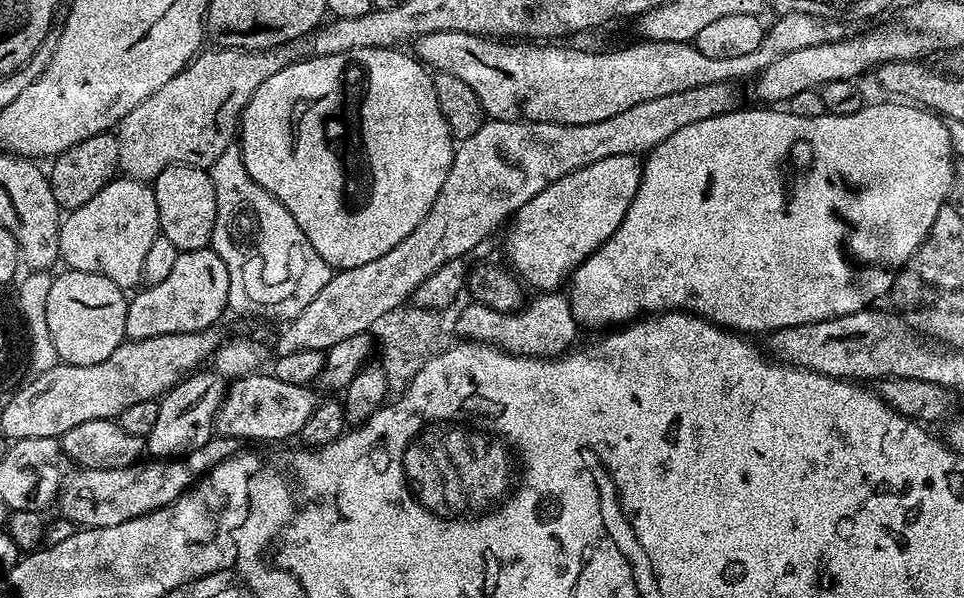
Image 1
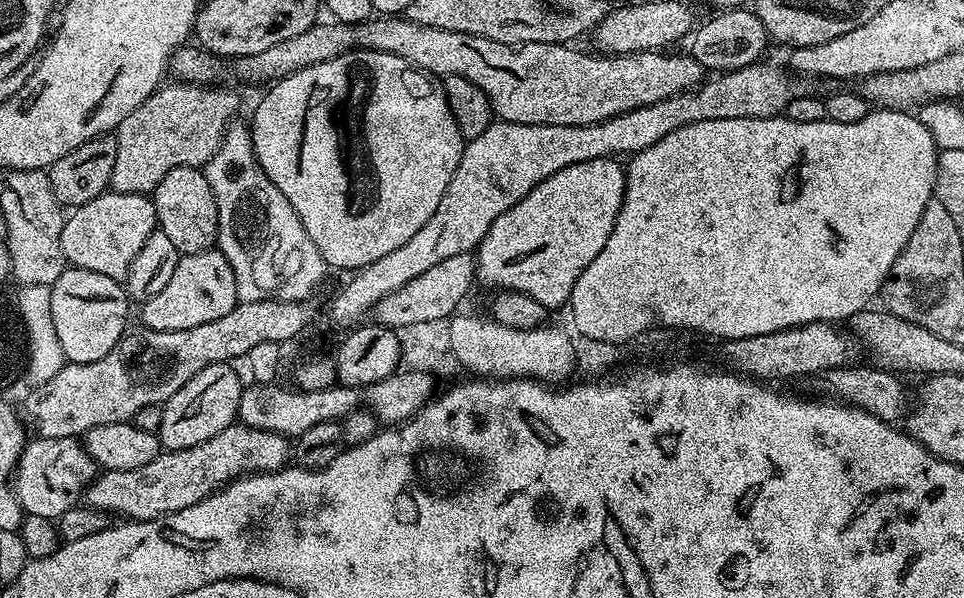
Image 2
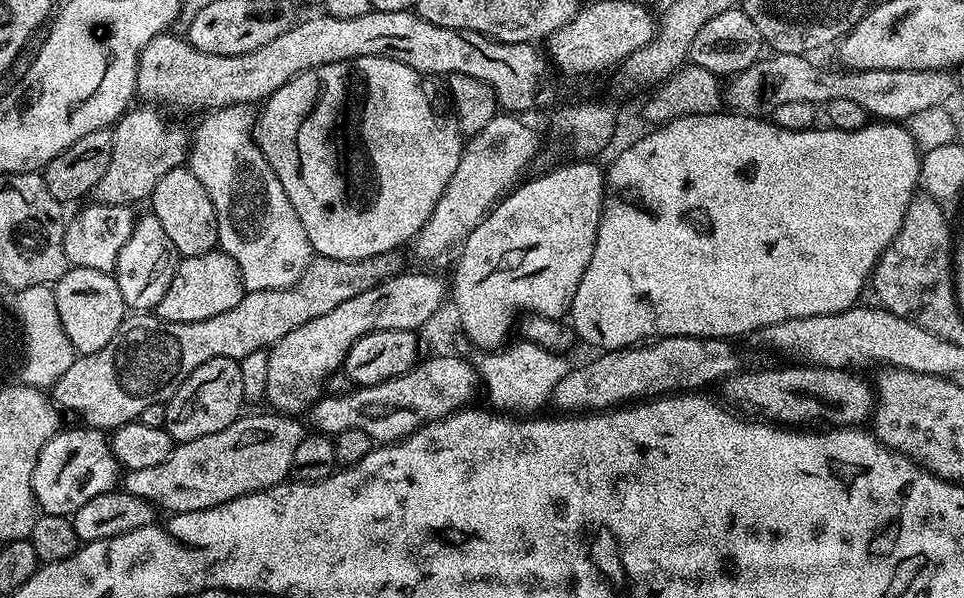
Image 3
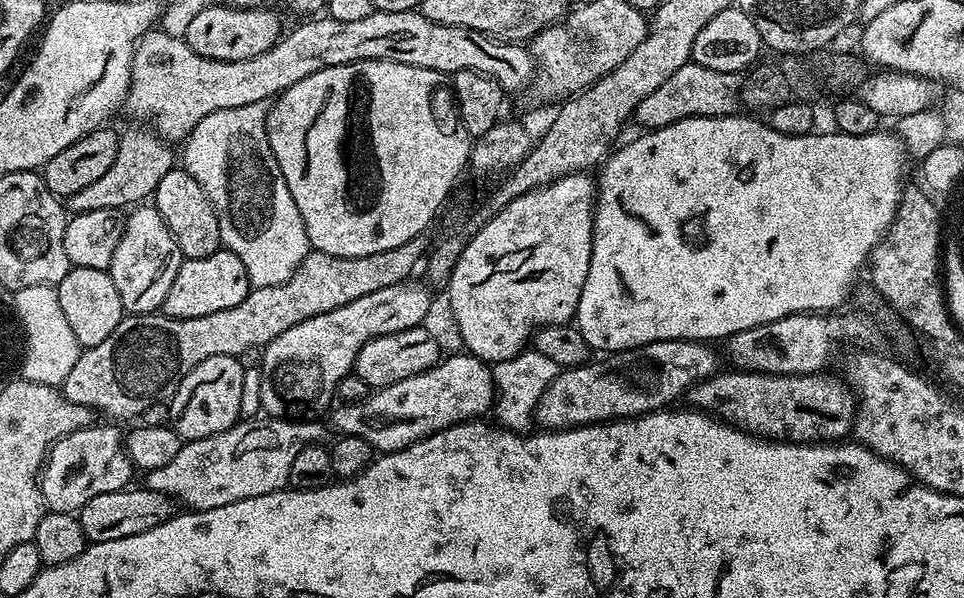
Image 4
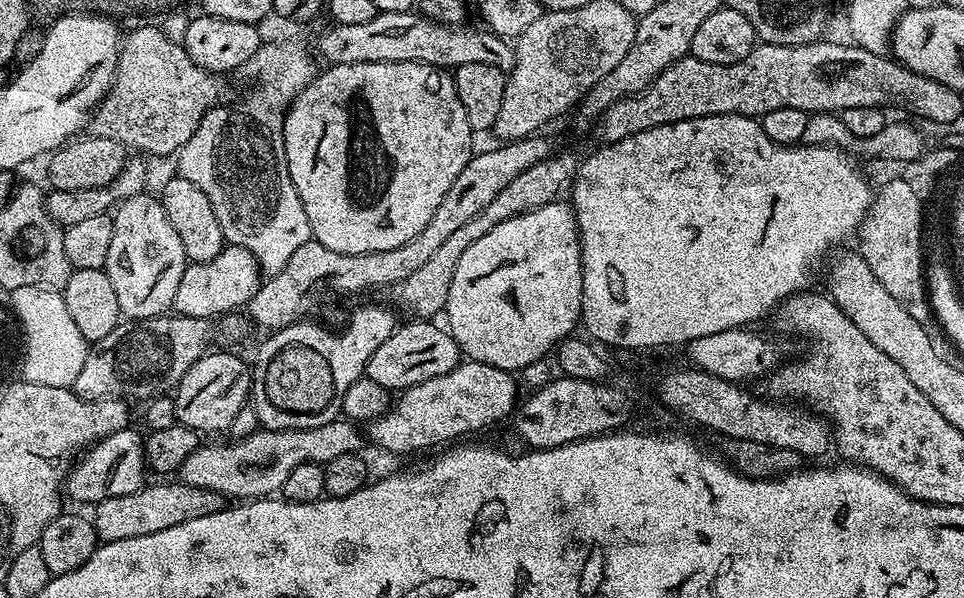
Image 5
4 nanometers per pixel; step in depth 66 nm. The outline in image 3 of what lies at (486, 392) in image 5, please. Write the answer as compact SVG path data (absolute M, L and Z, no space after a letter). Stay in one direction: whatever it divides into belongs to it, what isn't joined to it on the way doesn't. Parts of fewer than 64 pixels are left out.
M432 354L429 355L429 360L421 359L413 364L406 374L384 380L380 384L365 384L355 390L321 395L307 410L307 423L312 423L311 427L315 431L325 434L337 434L357 428L365 431L374 442L395 442L409 436L423 424L440 420L471 401L468 399L475 394L476 386L478 390L478 373L462 356Z

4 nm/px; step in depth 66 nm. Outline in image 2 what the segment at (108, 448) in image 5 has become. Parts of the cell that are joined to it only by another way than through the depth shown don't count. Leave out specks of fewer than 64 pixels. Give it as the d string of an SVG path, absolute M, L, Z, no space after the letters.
M32 438L25 443L24 452L10 481L16 500L27 515L59 520L66 510L77 507L87 493L88 485L96 479L98 465L90 458L83 443L76 438Z

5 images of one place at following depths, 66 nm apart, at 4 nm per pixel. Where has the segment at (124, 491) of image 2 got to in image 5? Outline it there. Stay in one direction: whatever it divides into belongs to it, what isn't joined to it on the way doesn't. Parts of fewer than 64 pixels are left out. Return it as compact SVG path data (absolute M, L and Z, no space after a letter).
M338 418L334 422L326 422L326 426L314 426L313 428L291 428L290 430L278 430L277 432L270 432L267 430L257 430L255 432L251 432L248 436L243 438L233 439L231 442L233 444L208 444L208 442L201 443L199 448L194 450L194 454L190 454L190 458L186 458L186 462L182 462L182 466L178 469L178 480L179 483L189 484L194 488L209 488L210 490L214 490L215 492L221 492L224 497L231 498L233 496L233 501L250 501L255 500L257 498L268 498L273 494L279 493L280 487L286 482L286 474L290 474L290 470L294 470L294 466L302 466L302 462L306 462L309 460L310 462L314 462L315 464L328 464L332 459L338 458L339 455L342 454L350 454L350 453L359 453L361 451L360 448L360 436L362 440L362 432L360 432L355 423L347 418Z

